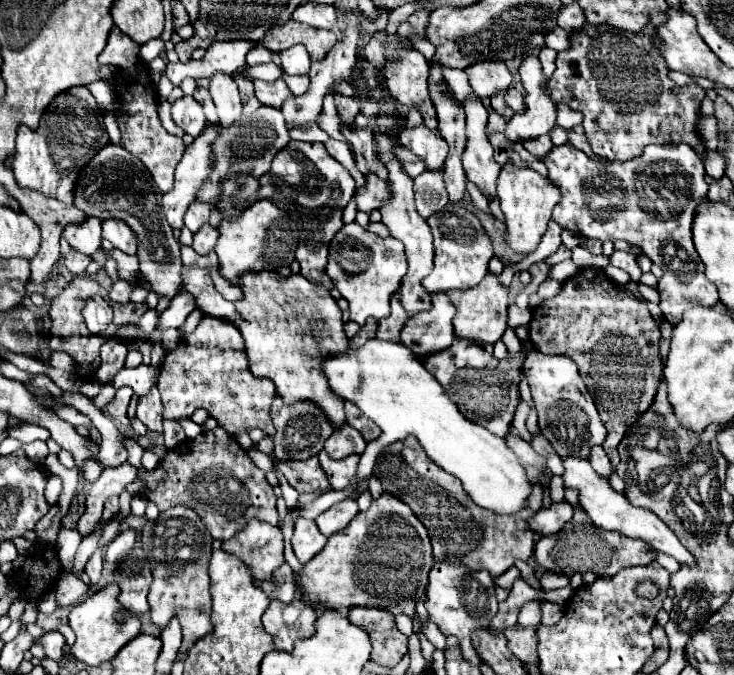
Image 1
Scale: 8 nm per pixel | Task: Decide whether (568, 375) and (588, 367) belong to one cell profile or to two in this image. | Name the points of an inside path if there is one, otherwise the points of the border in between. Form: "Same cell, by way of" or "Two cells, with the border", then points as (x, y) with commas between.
Two cells, with the border (537, 351), (545, 353), (545, 355), (564, 355), (573, 359), (577, 364), (579, 375), (583, 378), (597, 407)

